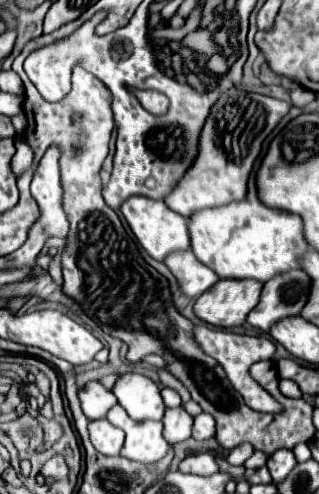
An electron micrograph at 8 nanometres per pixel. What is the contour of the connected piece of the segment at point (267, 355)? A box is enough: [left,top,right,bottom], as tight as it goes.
[194,324,279,412]

